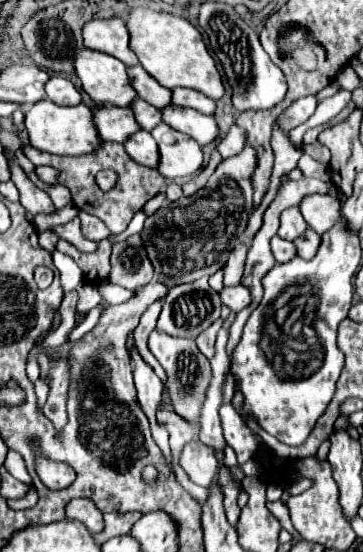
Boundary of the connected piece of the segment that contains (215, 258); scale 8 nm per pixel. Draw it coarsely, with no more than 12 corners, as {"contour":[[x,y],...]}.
{"contour":[[256,153],[146,219],[156,281],[226,265],[252,209]]}

